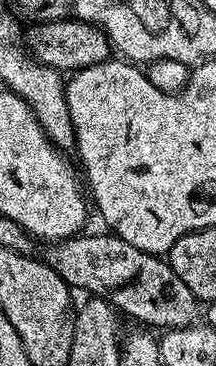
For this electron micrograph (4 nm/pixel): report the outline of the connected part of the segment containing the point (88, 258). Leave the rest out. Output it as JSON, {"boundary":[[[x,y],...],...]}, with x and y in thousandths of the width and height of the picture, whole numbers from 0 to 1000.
{"boundary":[[[528,634],[417,637],[218,669],[213,686],[185,694],[190,713],[236,727],[324,784],[361,790],[366,781],[403,792],[403,806],[486,814],[532,847],[625,869],[662,893],[736,891],[736,904],[764,907],[894,891],[921,877],[926,820],[815,754],[764,702],[667,689]]]}

